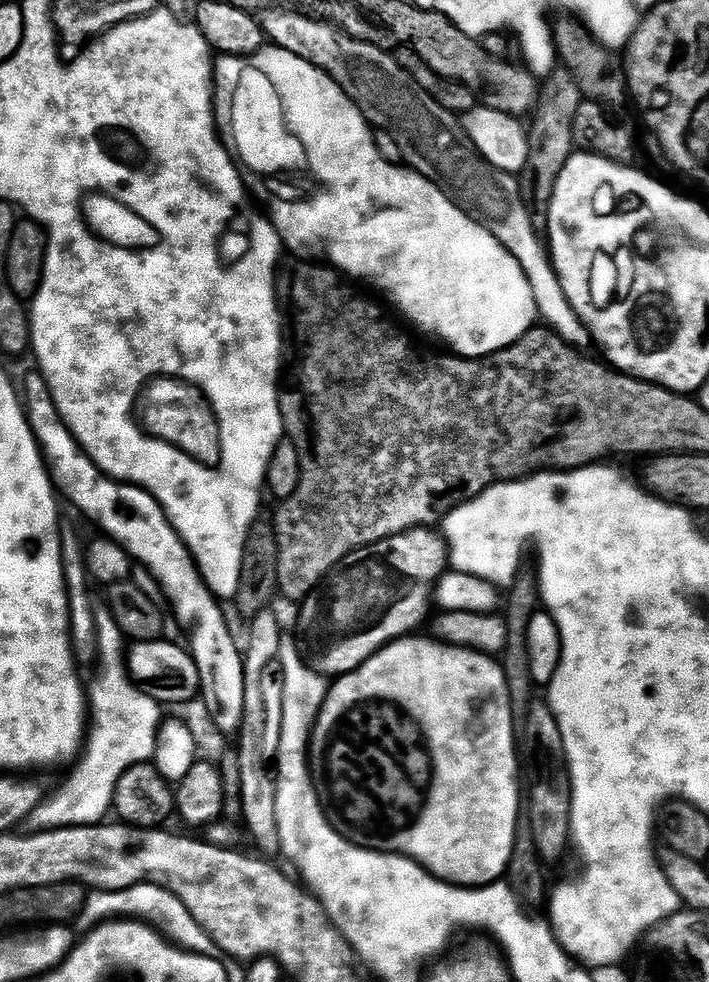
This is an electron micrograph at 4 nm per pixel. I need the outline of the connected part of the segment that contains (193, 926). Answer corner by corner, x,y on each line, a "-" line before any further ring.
152,882
137,884
127,890
100,890
91,893
87,897
84,907
77,915
76,923
78,922
79,926
77,926
77,929
82,932
88,932
96,925
103,923
106,919
115,916
129,915
131,913
129,912
130,899
132,900
132,906
134,909
142,912
156,912
166,922
172,933
177,934
178,937
184,938
190,943
187,945
190,945
194,952
198,954
202,953
203,955
210,957
215,957
217,955
218,949
216,944
213,942
211,936
209,936
209,934
196,923
196,920
192,916
192,912
189,911
187,906
185,906
184,901
175,893
172,893
167,887

